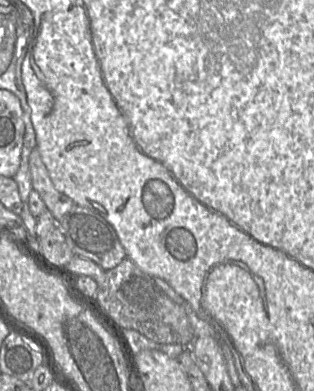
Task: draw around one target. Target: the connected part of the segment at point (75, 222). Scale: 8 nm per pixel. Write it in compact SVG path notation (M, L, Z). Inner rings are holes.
M73 204L71 210L57 221L57 223L62 230L68 245L73 251L73 254L92 260L103 270L114 268L126 258L126 251L123 248L115 229L97 212Z

